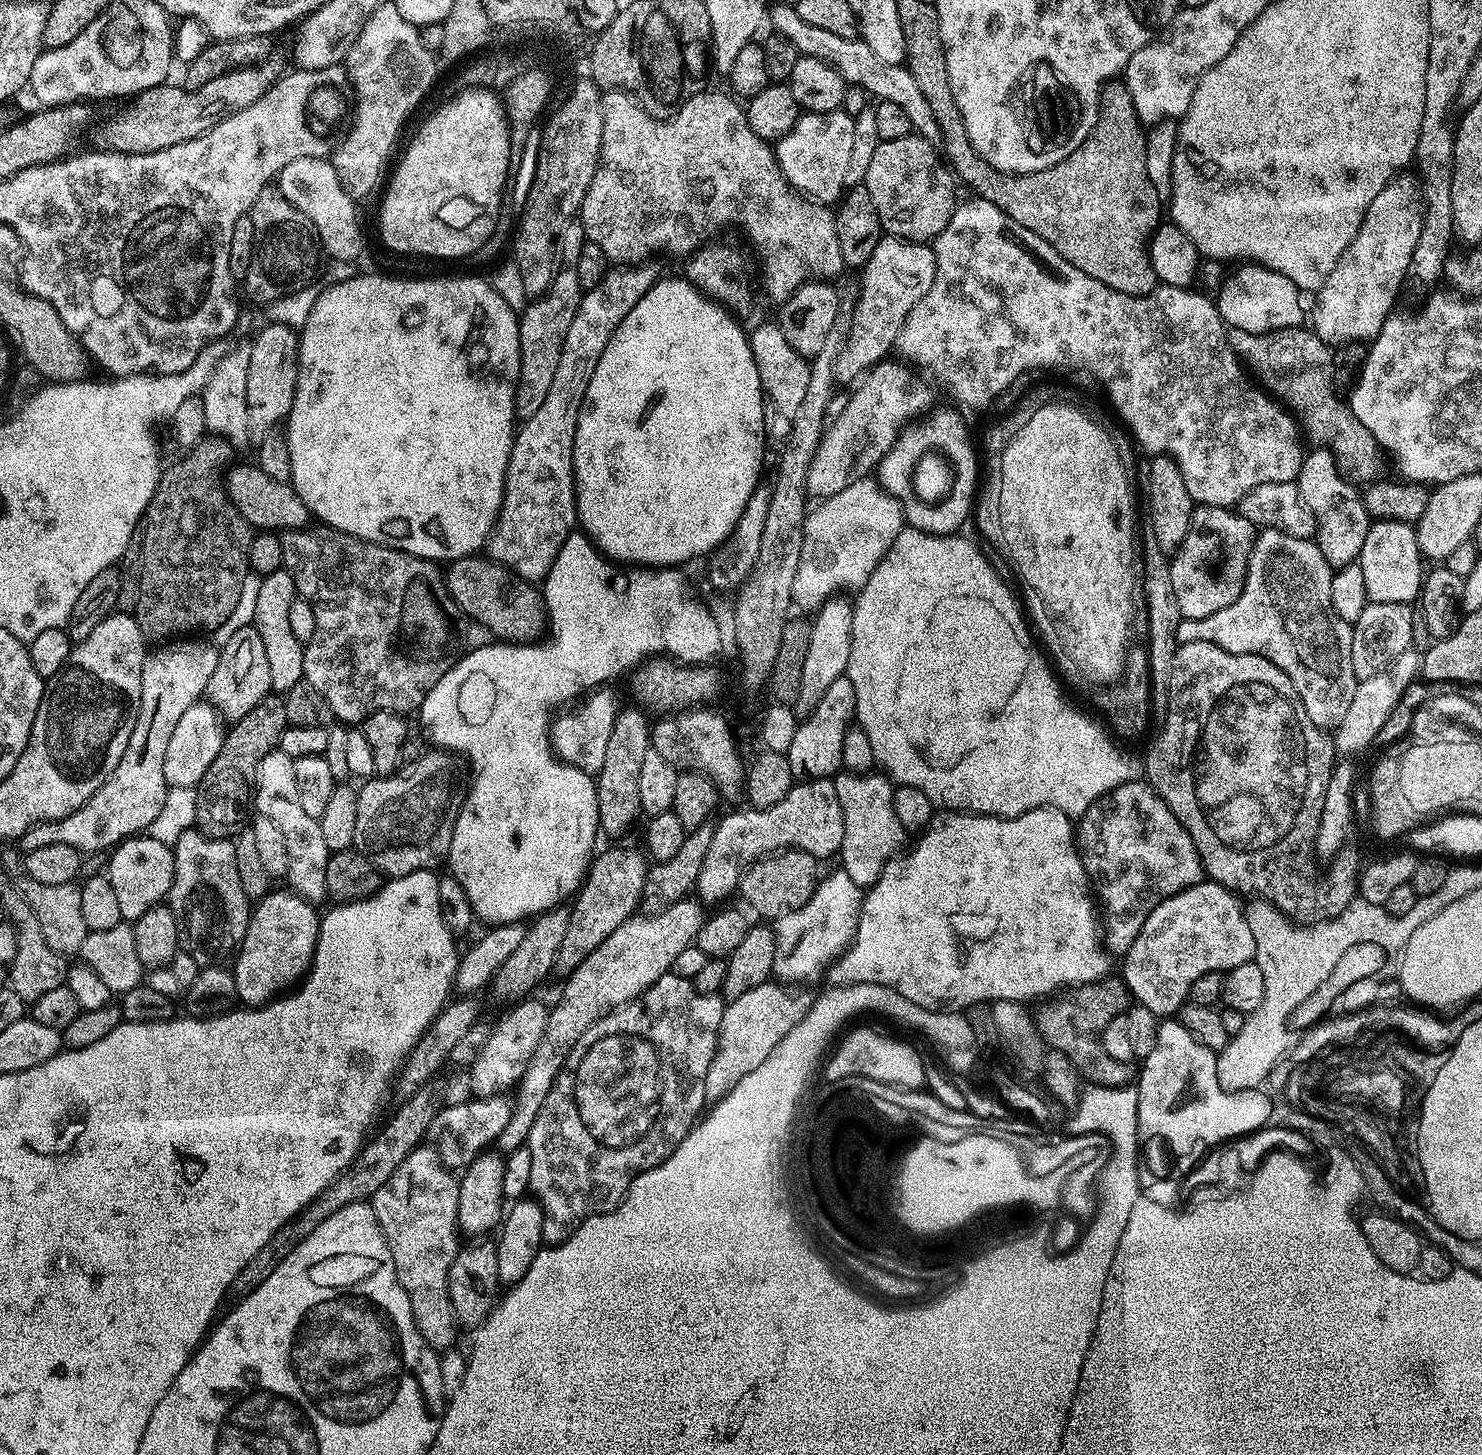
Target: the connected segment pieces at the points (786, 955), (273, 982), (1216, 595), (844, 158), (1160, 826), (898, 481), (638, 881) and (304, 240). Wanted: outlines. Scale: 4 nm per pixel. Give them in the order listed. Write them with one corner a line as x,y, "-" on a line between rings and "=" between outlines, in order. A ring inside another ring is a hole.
835,870
816,885
814,894
802,910
780,916
774,921
776,950
774,973
784,982
804,982
825,971
836,957
852,943
860,921
862,890
842,870
=
272,890
251,909
248,929
234,956
235,999
241,1005
263,1006
304,979
320,933
320,916
312,908
313,901
291,890
=
1209,504
1193,507
1190,530
1186,530
1186,538
1182,538
1180,547
1170,556
1170,582
1183,619
1197,620
1218,614
1218,610
1230,606
1242,594
1248,555
1252,553
1257,531
1256,525
1232,508
=
842,110
804,112
781,140
775,141
776,161
788,184
818,204
835,205
843,197
855,122
=
1133,778
1121,788
1107,792
1101,800
1095,800
1078,820
1080,856
1084,859
1084,869
1088,872
1095,899
1102,909
1106,947
1112,954
1123,954
1130,950
1154,906
1205,879
1204,868
1200,865
1190,834
1182,822
1174,818
1160,795
1147,782
1139,779
=
938,412
938,413
936,413
936,414
935,414
935,415
934,415
934,416
933,416
933,417
932,417
932,418
931,418
931,420
930,420
930,421
928,421
928,422
927,422
927,423
926,423
926,424
925,424
925,425
924,425
924,426
920,426
920,427
918,427
918,428
917,428
917,429
916,429
916,430
914,430
914,431
912,431
912,432
911,432
911,433
910,433
910,432
911,432
911,430
910,430
910,431
909,431
909,432
908,432
908,433
905,433
905,434
904,434
904,435
901,435
901,437
900,437
900,439
899,439
899,440
897,440
897,441
896,441
896,445
894,445
894,446
893,446
893,448
892,448
892,449
891,449
891,451
889,451
889,452
888,452
888,455
886,455
886,456
884,456
884,458
883,458
883,460
882,460
882,462
881,462
881,463
880,463
880,467
879,467
879,469
878,469
878,479
879,479
879,482
880,482
880,484
881,484
881,486
882,486
882,487
883,487
883,488
884,488
884,489
886,489
886,490
887,490
887,492
888,492
888,493
890,493
890,495
892,495
892,496
893,496
893,497
894,497
894,498
898,498
898,502
899,502
899,503
900,503
900,505
901,505
901,506
902,506
902,510
903,510
903,511
904,511
904,518
905,518
905,521
907,521
907,523
908,523
908,524
909,524
909,525
911,525
911,527
913,527
913,528
917,528
917,529
918,529
918,530
922,530
922,531
923,531
923,532
931,532
931,533
932,533
932,535
934,535
934,536
950,536
950,535
953,535
953,534
956,534
956,533
959,533
959,532
960,532
960,531
961,531
961,529
963,529
963,528
960,528
960,527
962,527
962,526
963,526
963,524
964,524
964,519
966,519
966,518
967,518
967,516
968,516
968,515
970,515
970,517
971,517
971,516
972,516
972,515
973,515
973,512
974,512
974,497
975,497
975,496
976,496
976,495
977,495
977,492
978,492
978,484
977,484
977,488
976,488
976,452
975,452
975,450
974,450
974,449
972,449
972,444
971,444
971,442
970,442
970,441
968,441
968,428
967,428
967,426
966,426
966,425
964,425
964,420
963,420
963,418
962,418
962,417
960,417
960,416
959,416
959,414
958,414
958,413
956,413
956,412
944,412
944,413
942,413
942,412
-
927,452
941,452
941,454
942,454
942,455
944,455
944,456
945,456
945,458
946,458
946,459
948,459
948,460
949,460
949,462
950,462
950,463
952,463
952,468
953,468
953,470
954,470
954,471
956,471
956,472
952,472
952,468
951,468
951,466
950,466
950,465
948,465
948,464
936,464
936,465
932,465
932,464
916,464
916,463
918,463
918,462
919,462
919,460
920,460
920,459
922,459
922,458
923,458
923,456
924,456
924,455
926,455
926,454
927,454
=
608,848
589,863
584,883
580,885
570,904
570,926
556,955
557,973
574,971
584,961
586,954
594,954
594,950
602,946
602,942
606,942
606,938
610,938
610,934
614,934
614,930
622,926
622,922
637,915
639,908
636,907
644,896
644,888
649,887
650,867
649,857
637,848
=
265,190
252,204
250,215
254,222
256,249
246,278
242,281
243,295
245,292
254,303
269,306
307,289
309,277
322,272
322,261
316,257
316,231
310,218
286,202
286,198
276,190

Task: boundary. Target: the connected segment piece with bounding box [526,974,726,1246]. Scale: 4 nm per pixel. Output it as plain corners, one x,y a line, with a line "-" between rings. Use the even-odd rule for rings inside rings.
669,974
658,978
658,982
654,982
654,986
647,988
641,996
637,996
636,999
625,1004
624,1007
616,1009
608,1016
603,1016
601,1020
590,1026
590,1030
586,1030
584,1040
587,1043
565,1063
554,1086
550,1086
550,1094
546,1094
546,1102
542,1102
542,1110
538,1110
538,1114
534,1118
534,1126
530,1126
526,1145
530,1150
531,1159
530,1192
544,1211
545,1245
561,1244
575,1230
576,1225
581,1224
588,1216
600,1216
603,1212
617,1208
623,1202
628,1187
632,1185
639,1172
645,1172
658,1166
663,1160
671,1157
674,1149
681,1147
687,1141
688,1131
697,1124
706,1108
704,1095
706,1074
714,1062
716,1047
720,1042
720,1027
725,1007
725,1001
719,995
702,994
694,987
691,980
-
648,1040
656,1040
656,1048

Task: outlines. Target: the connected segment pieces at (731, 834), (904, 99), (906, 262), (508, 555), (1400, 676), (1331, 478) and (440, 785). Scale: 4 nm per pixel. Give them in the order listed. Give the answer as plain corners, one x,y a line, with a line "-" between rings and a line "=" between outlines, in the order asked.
831,779
793,783
786,798
774,802
774,806
744,806
741,812
715,821
714,838
710,838
710,851
706,862
702,862
695,891
701,901
722,900
737,891
744,864
781,850
797,848
824,862
827,856
835,857
839,853
843,829
842,802
838,802
838,790
=
780,4
775,8
776,5
770,12
771,27
775,31
781,32
786,38
790,38
790,42
794,42
794,46
802,56
822,58
824,62
834,66
842,74
845,85
863,88
869,97
875,98
877,101
894,102
894,106
901,108
905,112
906,118
910,118
915,135
926,138
934,145
941,143
940,127
934,120
934,113
930,110
930,105
926,103
926,98
922,94
918,82
914,82
914,74
910,74
910,70
904,64
882,62
882,58
877,58
874,50
870,50
870,46
866,46
866,42
862,39
842,38
839,34
833,34
821,30
819,26
810,26
806,22
802,22
795,7
788,5
787,8
786,5
=
881,235
878,246
874,246
874,254
864,264
862,269
864,275
864,286
859,289
856,302
856,313
852,319
850,338
836,363
836,378
841,385
851,385
863,377
867,369
873,368
889,355
888,352
897,347
900,331
906,322
908,315
922,298
934,286
936,277
936,250
924,242
913,242
910,240
899,240
896,236
=
652,262
612,266
602,278
602,282
598,282
598,286
587,289
581,295
580,305
574,314
574,322
570,322
570,331
566,334
566,342
562,342
562,359
558,361
554,383
550,385
550,391
546,393
542,407
529,420
519,425
510,450
500,518
488,538
486,552
491,559
499,564
505,564
515,576
521,576
523,580
543,582
548,576
548,571
554,566
554,558
558,558
558,550
562,550
562,542
566,542
568,535
577,527
576,475
572,469
572,455
574,430
578,426
578,414
584,405
586,386
590,386
594,366
598,366
598,358
602,358
602,350
606,350
606,342
610,342
622,318
626,318
626,314
630,314
630,310
638,306
642,297
656,285
657,279
658,273
=
1409,650
1398,654
1382,674
1374,674
1374,678
1366,678
1357,683
1354,690
1354,698
1342,722
1334,729
1336,735
1336,748
1340,754
1352,754
1348,752
1360,752
1363,748
1371,749
1375,742
1375,735
1382,730
1386,720
1396,706
1399,699
1406,693
1408,687
1418,680
1422,672
1422,656
1416,650
=
1317,447
1305,451
1294,483
1302,494
1302,502
1310,506
1312,516
1316,519
1318,543
1328,565
1335,570
1357,563
1362,554
1362,545
1366,543
1370,517
1361,489
1341,474
1334,454
=
447,755
424,756
413,764
405,763
403,767
391,776
368,778
359,785
358,819
354,825
354,848
361,852
381,877
395,878
417,872
423,868
432,870
436,863
443,861
450,850
450,838
454,834
456,814
458,811
458,796
452,785
452,772
448,769

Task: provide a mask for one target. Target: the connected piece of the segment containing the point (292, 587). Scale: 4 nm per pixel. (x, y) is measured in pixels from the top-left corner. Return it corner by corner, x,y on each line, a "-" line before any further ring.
279,568
262,577
258,586
258,598
254,598
254,610
252,611
252,624
262,634
262,646
266,646
266,659
270,666
270,682
272,692
283,694
290,690
290,686
298,686
298,682
304,679
304,645
294,638
290,627
290,604
298,599
296,583
291,572
287,568

